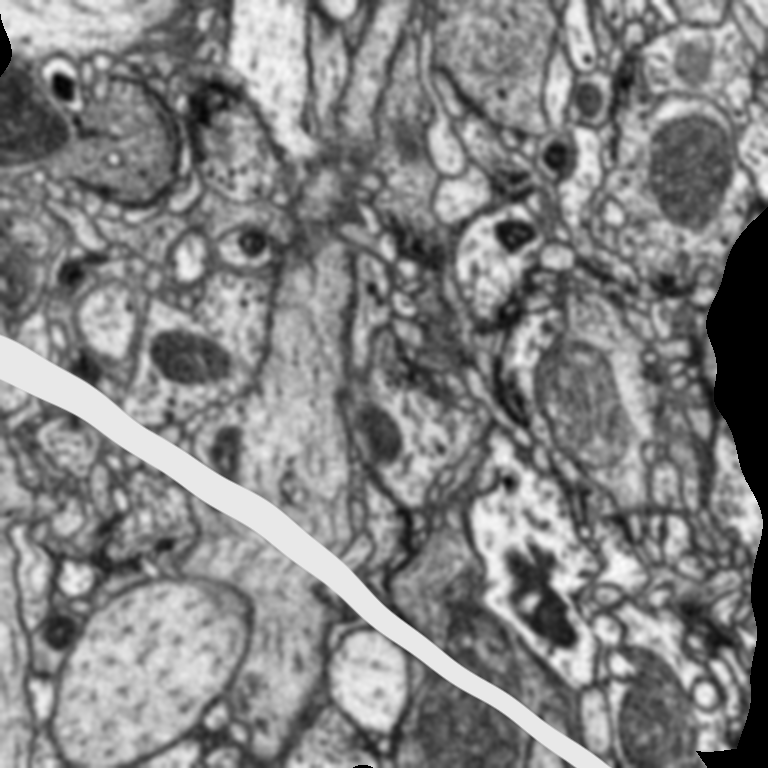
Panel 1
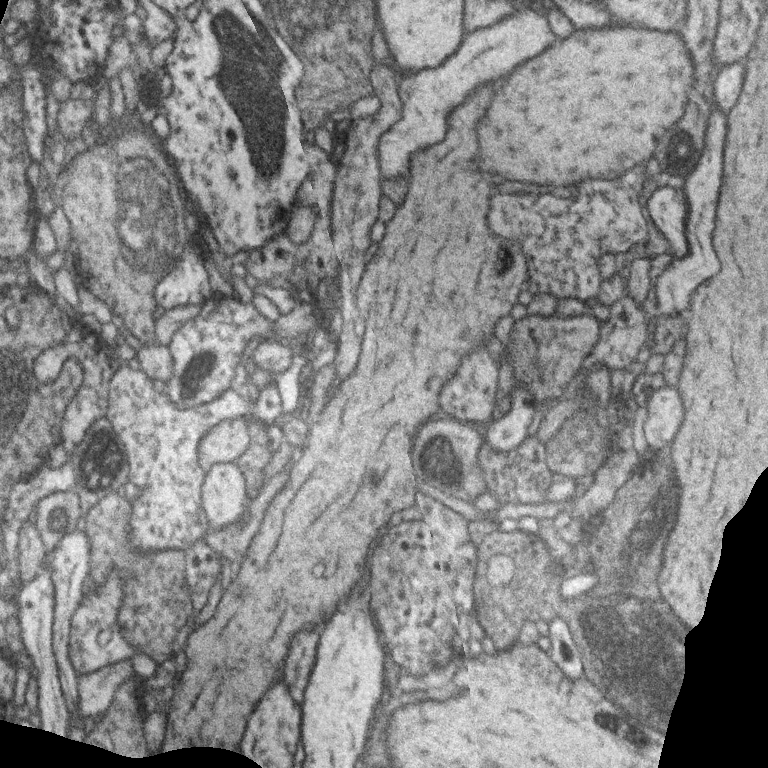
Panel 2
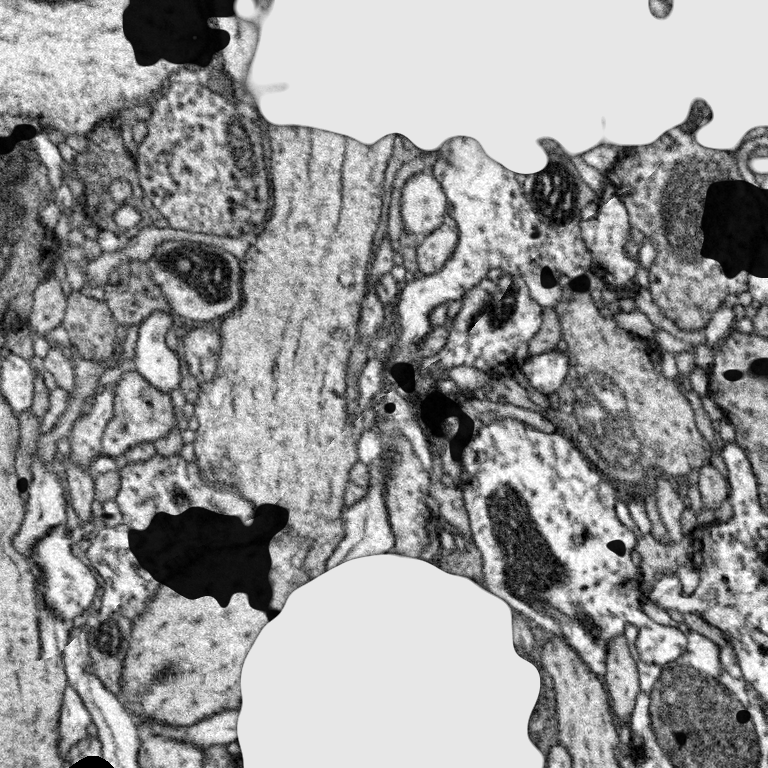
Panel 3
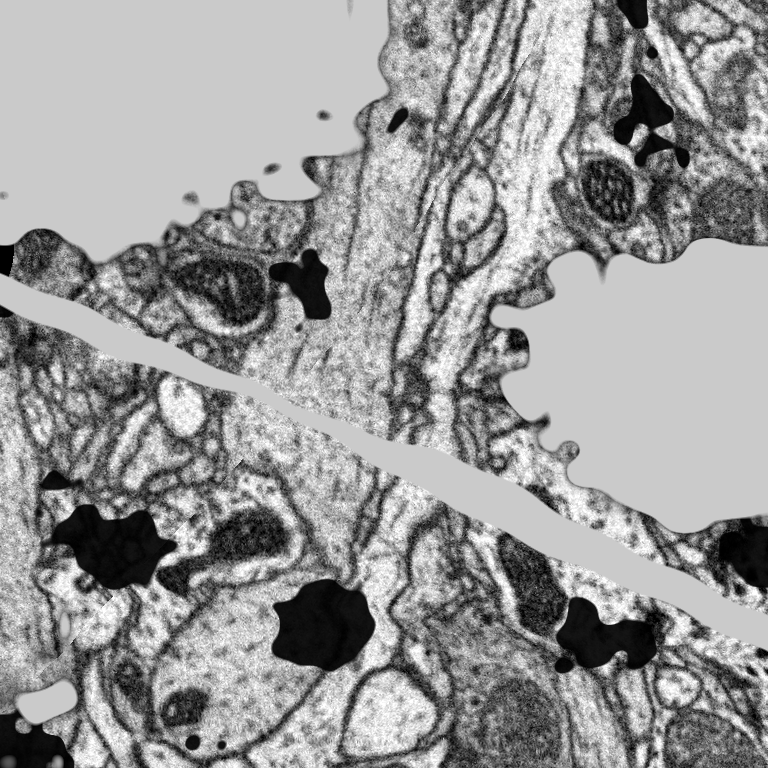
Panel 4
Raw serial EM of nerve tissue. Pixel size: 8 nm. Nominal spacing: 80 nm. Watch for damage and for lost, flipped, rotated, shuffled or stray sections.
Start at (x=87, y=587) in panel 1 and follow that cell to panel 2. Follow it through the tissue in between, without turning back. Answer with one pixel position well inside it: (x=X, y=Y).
(x=667, y=206)

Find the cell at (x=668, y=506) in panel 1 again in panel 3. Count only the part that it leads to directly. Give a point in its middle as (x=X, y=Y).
(x=711, y=485)

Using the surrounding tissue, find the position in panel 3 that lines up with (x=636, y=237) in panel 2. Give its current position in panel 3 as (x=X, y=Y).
(x=97, y=548)

